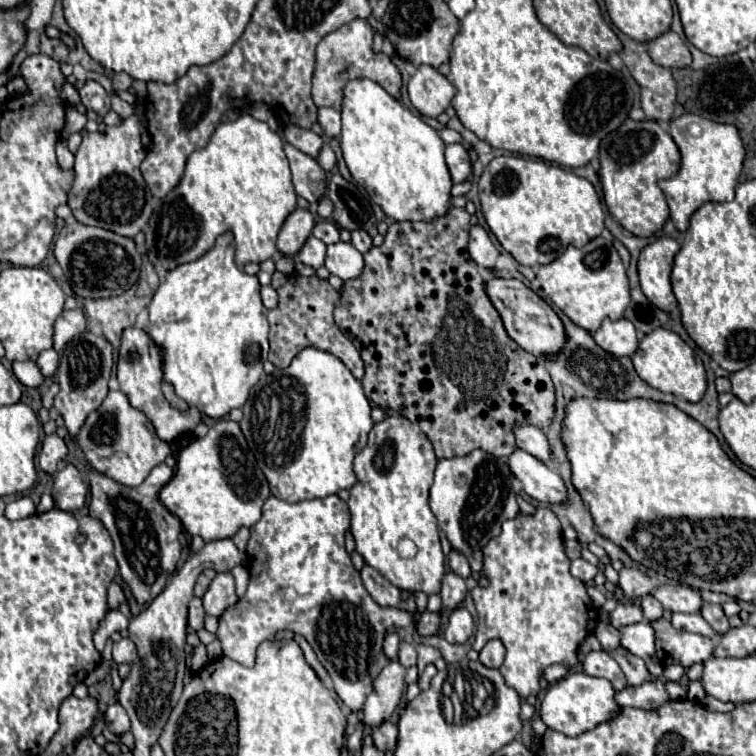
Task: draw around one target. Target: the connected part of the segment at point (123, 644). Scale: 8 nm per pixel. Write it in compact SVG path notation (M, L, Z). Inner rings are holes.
M123 637L121 641L113 643L113 661L115 663L133 663L137 659L137 649L133 647L133 641Z

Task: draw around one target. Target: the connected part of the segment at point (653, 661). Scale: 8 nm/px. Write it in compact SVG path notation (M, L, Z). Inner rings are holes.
M633 623L627 627L621 627L621 645L631 651L633 655L641 657L647 665L647 671L653 677L663 675L663 665L655 657L655 633L649 623Z

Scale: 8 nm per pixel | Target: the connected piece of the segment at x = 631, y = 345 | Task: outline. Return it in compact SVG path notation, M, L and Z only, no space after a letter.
M605 319L599 331L593 333L593 339L601 349L617 357L633 355L637 349L637 333L633 323L627 319L619 319L619 321Z

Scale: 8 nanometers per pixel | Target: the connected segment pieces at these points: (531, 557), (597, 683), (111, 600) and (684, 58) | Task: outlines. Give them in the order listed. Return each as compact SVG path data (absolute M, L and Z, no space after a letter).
M537 507L533 515L517 513L517 517L503 523L501 533L493 537L483 549L481 573L489 579L489 587L475 587L471 591L479 617L473 649L481 651L487 641L499 639L507 649L505 663L499 671L505 683L509 683L509 687L513 687L523 699L531 695L535 697L539 693L539 679L545 667L553 663L573 667L577 663L579 643L595 631L595 625L599 621L597 611L587 595L585 583L569 573L569 565L571 559L565 551L563 527L549 507Z
M569 673L547 689L541 701L539 715L549 729L559 731L567 737L577 737L585 731L595 729L599 723L605 723L619 715L619 705L615 703L613 695L615 691L607 679L591 677L585 673Z
M112 581L107 588L107 603L109 609L117 609L117 607L119 607L123 601L125 601L123 589L121 589L121 586L115 581Z
M667 31L667 33L659 35L657 39L649 41L647 51L649 51L649 57L653 59L653 63L667 67L667 69L689 67L689 63L691 63L691 53L689 53L687 45L673 31Z

